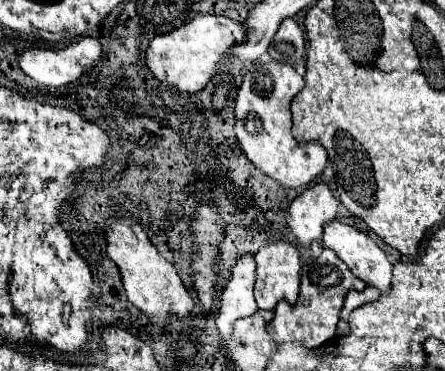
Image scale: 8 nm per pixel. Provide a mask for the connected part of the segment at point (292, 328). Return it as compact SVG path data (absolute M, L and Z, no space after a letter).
M324 247L322 255L314 257L308 265L304 265L302 273L302 285L300 285L300 297L296 305L288 305L286 301L276 305L274 319L270 323L270 335L272 339L280 343L294 343L300 341L308 349L316 349L324 345L328 339L336 335L336 323L340 319L340 311L344 305L344 299L348 291L364 291L366 285L358 277L352 275L352 271L332 253L332 249Z

